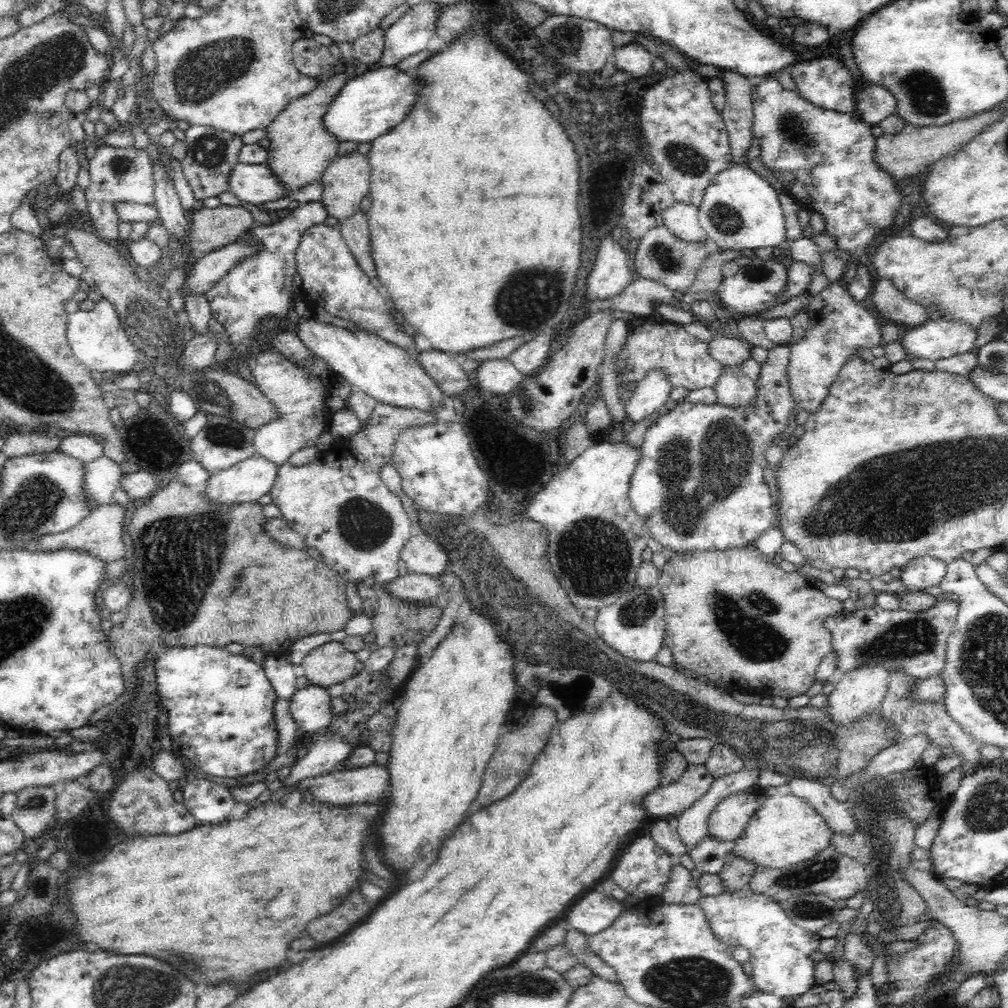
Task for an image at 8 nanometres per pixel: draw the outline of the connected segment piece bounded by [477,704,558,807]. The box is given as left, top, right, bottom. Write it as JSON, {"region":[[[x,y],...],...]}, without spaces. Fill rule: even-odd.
{"region":[[[534,704],[532,716],[526,724],[499,736],[496,751],[486,765],[482,776],[482,784],[477,796],[480,806],[487,807],[497,800],[506,798],[527,777],[531,764],[546,747],[556,722],[558,720],[553,708]]]}

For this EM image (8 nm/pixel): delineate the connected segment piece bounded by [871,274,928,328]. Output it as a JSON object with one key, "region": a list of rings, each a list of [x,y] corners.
{"region":[[[874,275],[871,299],[882,316],[903,323],[905,326],[919,327],[926,323],[928,313],[924,306],[914,304],[886,278]]]}

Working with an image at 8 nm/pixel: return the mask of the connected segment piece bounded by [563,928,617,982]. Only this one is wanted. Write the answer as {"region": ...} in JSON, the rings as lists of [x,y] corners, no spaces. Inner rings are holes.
{"region":[[[568,928],[563,943],[574,953],[578,962],[590,968],[594,975],[598,975],[608,982],[617,982],[617,974],[614,968],[603,962],[595,952],[590,950],[587,938],[588,935],[583,932]]]}

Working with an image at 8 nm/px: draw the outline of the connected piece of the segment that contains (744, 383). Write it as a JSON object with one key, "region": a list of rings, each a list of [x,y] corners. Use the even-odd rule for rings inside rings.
{"region":[[[725,366],[713,389],[717,404],[732,408],[748,408],[756,396],[754,381],[739,366]]]}

